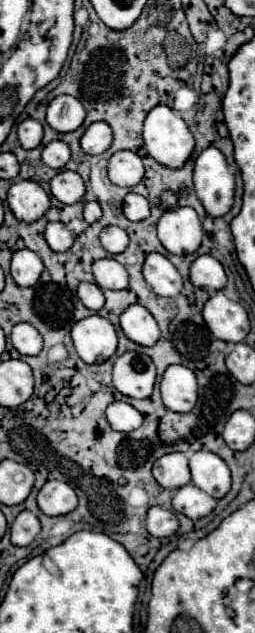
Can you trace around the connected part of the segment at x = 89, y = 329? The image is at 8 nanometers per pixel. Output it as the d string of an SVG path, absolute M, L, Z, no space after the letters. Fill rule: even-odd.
M97 314L79 320L73 326L71 336L77 354L87 364L101 364L109 360L117 350L115 326Z

